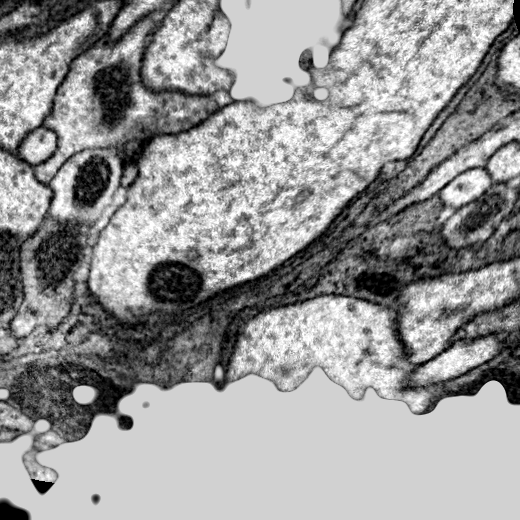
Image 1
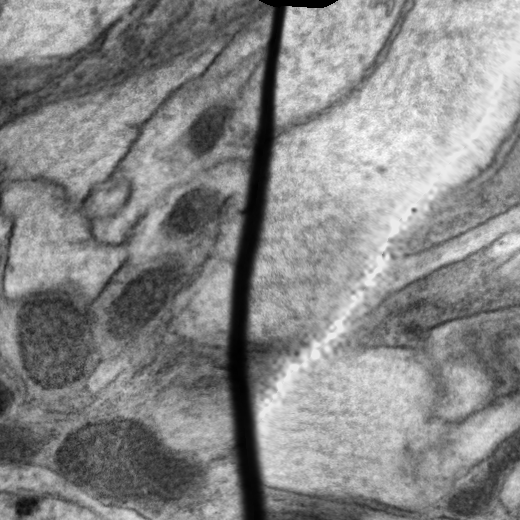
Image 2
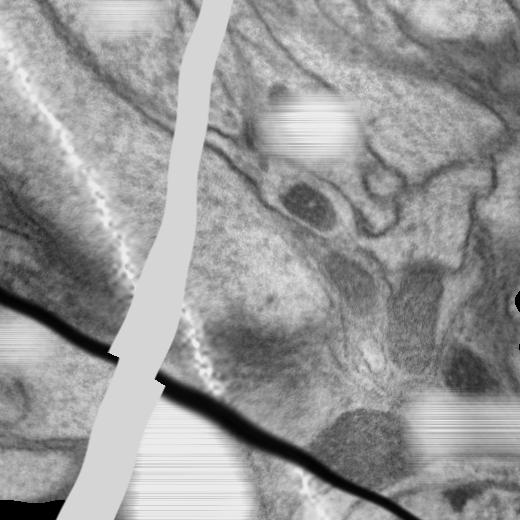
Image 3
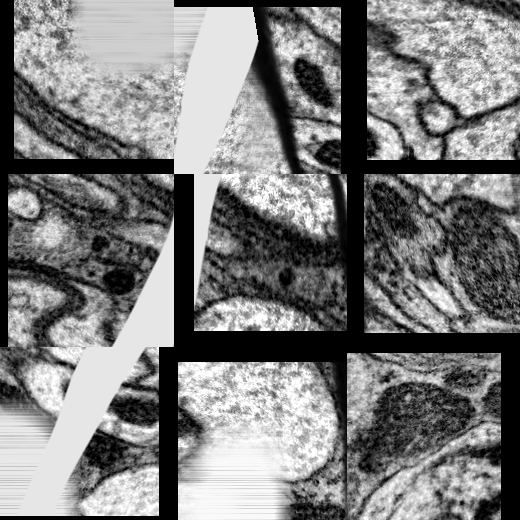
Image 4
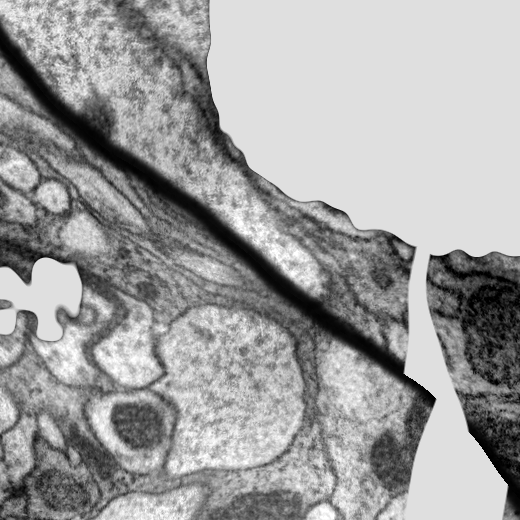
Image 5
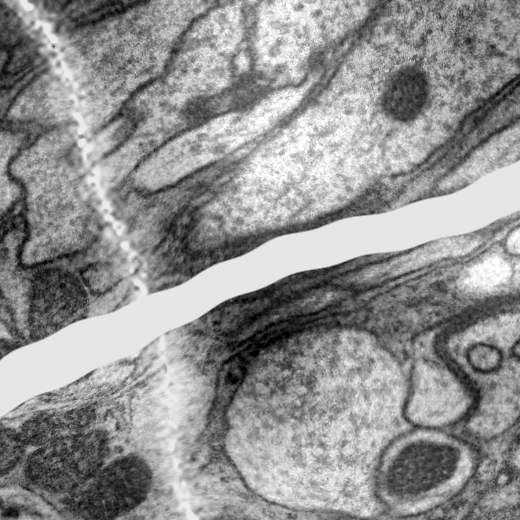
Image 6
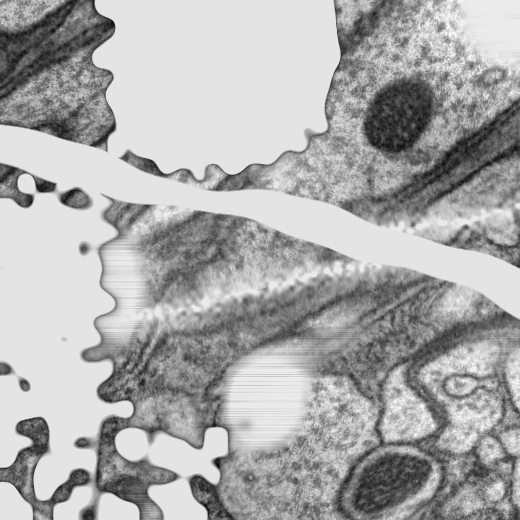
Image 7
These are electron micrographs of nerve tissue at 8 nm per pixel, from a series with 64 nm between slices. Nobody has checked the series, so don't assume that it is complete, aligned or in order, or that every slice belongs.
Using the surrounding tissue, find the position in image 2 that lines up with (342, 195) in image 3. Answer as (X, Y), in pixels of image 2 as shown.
(159, 196)

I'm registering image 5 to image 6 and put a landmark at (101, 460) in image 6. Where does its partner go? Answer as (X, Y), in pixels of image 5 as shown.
(414, 430)

